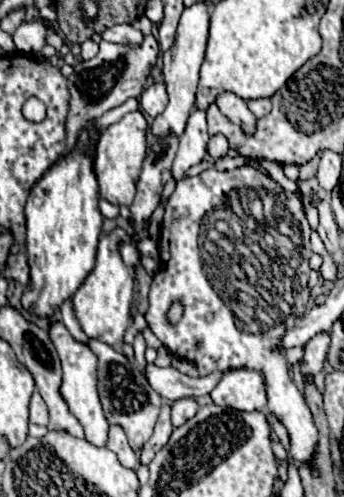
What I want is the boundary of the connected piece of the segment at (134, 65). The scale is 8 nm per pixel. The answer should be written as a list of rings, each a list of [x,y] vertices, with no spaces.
[[[148,34],[142,46],[118,46],[110,42],[100,42],[100,52],[96,58],[78,62],[74,72],[68,76],[68,92],[70,92],[70,110],[66,116],[66,152],[72,152],[78,144],[78,136],[82,130],[90,128],[96,118],[104,112],[124,104],[130,96],[142,94],[142,88],[148,80],[150,68],[156,64],[158,58],[158,42],[152,34]]]

